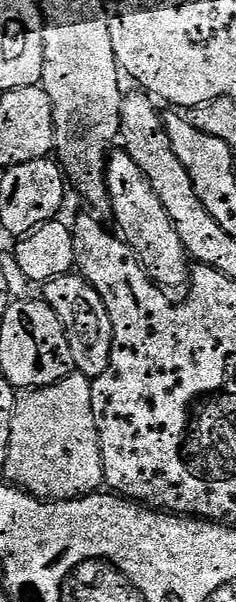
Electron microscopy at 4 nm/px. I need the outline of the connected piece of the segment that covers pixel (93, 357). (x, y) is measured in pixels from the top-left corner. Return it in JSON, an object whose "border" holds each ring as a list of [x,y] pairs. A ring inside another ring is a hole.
{"border":[[[67,274],[48,280],[42,284],[42,290],[42,298],[52,307],[54,314],[58,314],[66,330],[75,371],[89,378],[101,376],[106,366],[110,366],[112,323],[106,302],[102,302],[98,290],[94,290],[94,286],[90,286],[90,282],[86,282],[79,274]]]}

